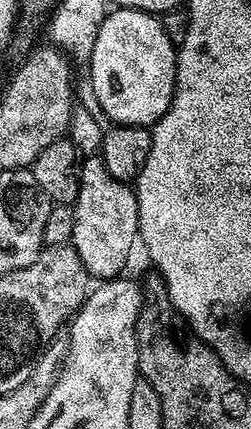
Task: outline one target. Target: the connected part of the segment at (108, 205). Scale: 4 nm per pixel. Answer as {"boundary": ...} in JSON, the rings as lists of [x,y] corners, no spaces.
{"boundary":[[[98,158],[84,159],[79,170],[79,193],[73,205],[75,209],[75,221],[73,222],[73,234],[71,235],[70,247],[81,258],[88,277],[96,281],[114,280],[120,275],[119,272],[127,264],[131,256],[131,247],[139,240],[139,203],[135,197],[130,183],[113,178],[109,170],[105,170],[103,161]]]}

